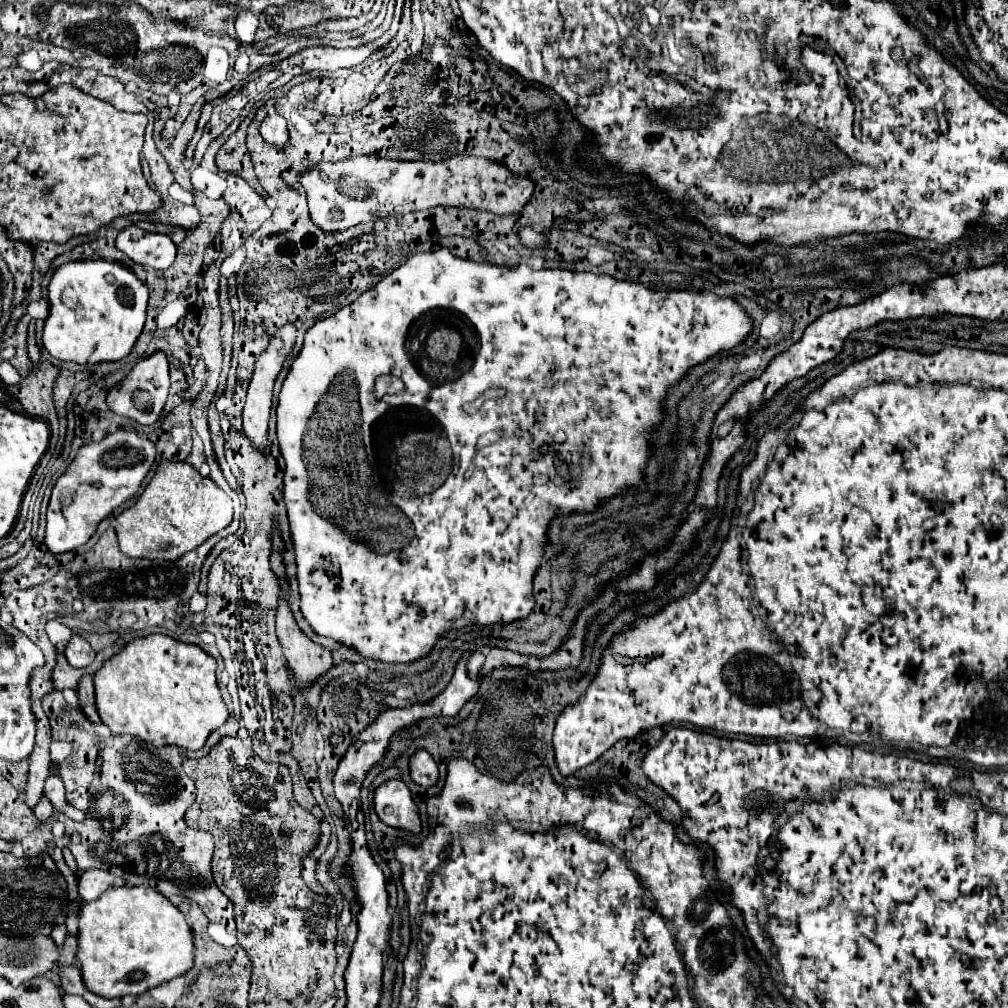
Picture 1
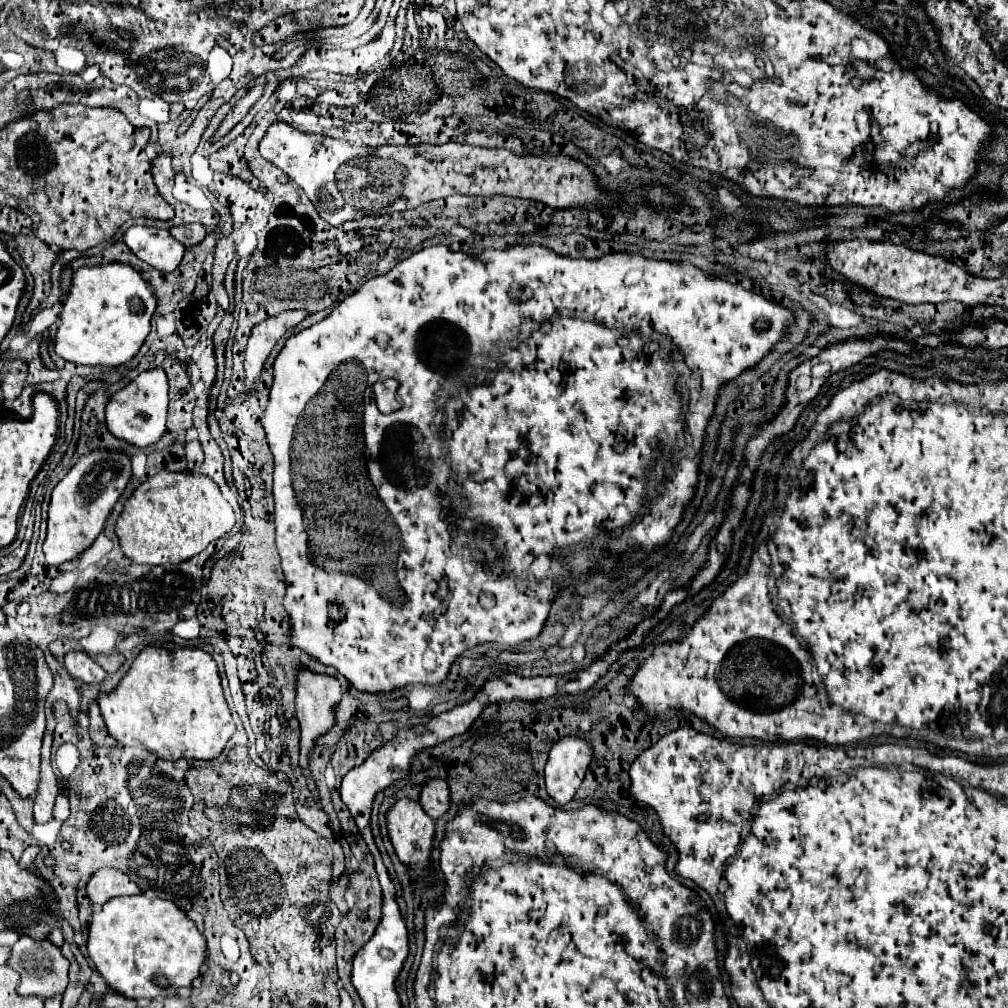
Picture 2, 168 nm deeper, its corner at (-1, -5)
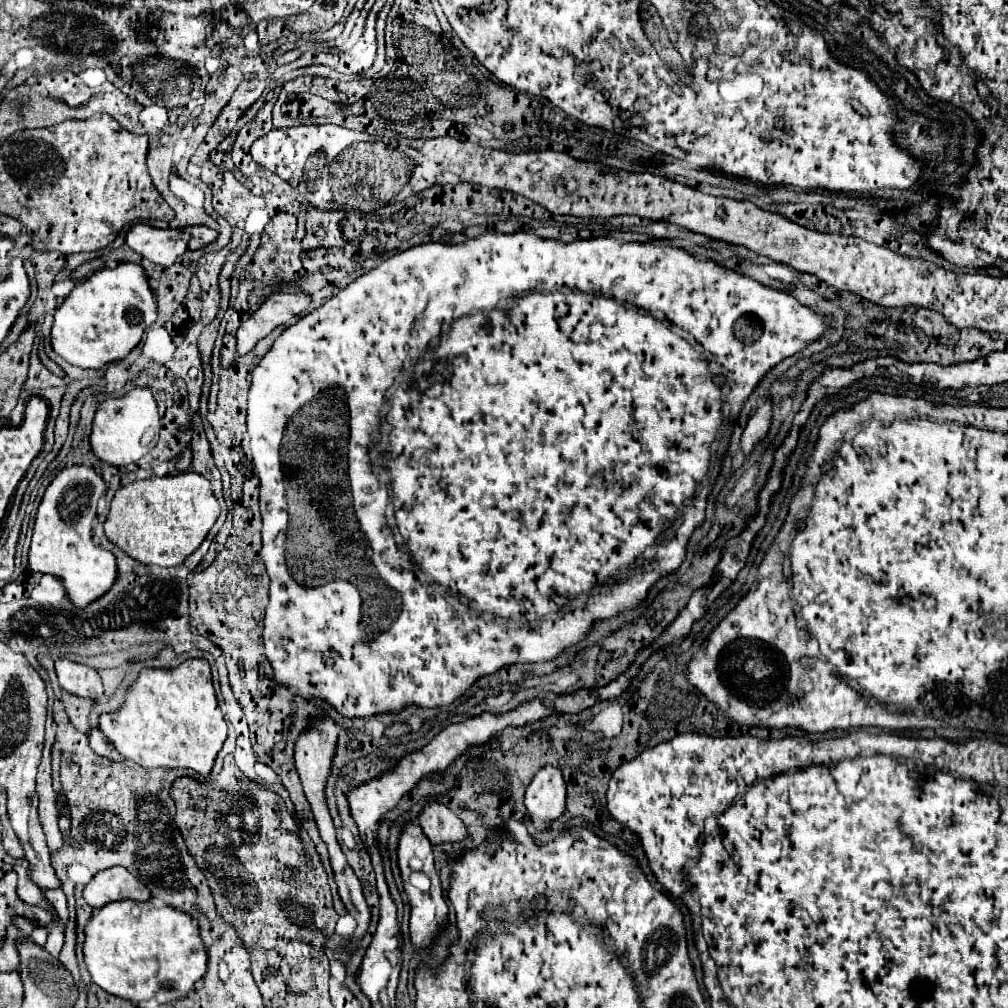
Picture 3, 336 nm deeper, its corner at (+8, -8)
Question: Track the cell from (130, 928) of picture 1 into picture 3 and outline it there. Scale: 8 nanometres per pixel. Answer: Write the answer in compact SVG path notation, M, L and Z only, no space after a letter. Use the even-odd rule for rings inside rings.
M134 900L106 904L104 908L98 910L98 914L90 918L84 932L86 932L84 962L88 966L92 982L104 988L108 994L124 1000L142 1002L150 1000L152 996L156 996L160 1004L178 1000L186 996L206 972L206 950L202 946L202 938L194 918L170 906L154 908L152 902L136 904Z

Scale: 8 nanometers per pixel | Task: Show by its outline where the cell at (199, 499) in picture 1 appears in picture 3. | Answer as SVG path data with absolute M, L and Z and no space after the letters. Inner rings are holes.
M194 472L164 478L152 476L122 486L116 492L104 532L112 544L142 564L176 566L204 542L218 516L218 500L204 476Z

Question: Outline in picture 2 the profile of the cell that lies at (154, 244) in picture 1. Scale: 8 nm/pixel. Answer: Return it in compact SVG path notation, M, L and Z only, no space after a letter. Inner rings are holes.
M133 225L127 229L123 239L141 261L159 271L173 271L185 253L185 245L173 239L167 229Z

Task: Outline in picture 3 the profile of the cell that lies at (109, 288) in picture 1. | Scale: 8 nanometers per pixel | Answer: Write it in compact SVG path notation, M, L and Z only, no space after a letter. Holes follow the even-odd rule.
M138 264L102 268L74 286L68 298L56 308L52 326L52 348L72 366L104 368L130 354L140 342L144 328L156 320L156 300L146 274Z

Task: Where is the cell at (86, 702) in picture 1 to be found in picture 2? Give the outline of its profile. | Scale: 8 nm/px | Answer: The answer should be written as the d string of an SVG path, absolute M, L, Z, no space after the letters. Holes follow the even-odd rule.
M91 703L89 707L89 719L91 719L91 739L101 745L101 747L107 747L107 749L115 749L119 743L109 735L107 727L105 727L105 721L101 717L101 711L99 711L99 705L97 703Z

